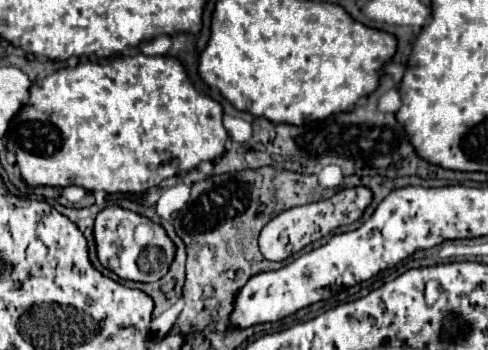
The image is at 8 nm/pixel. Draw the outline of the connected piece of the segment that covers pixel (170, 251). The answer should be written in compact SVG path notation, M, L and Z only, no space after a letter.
M111 206L97 214L95 242L97 242L97 256L101 264L113 270L119 278L135 280L135 282L161 280L167 274L177 250L161 224L155 224L149 218L125 210L121 206Z

